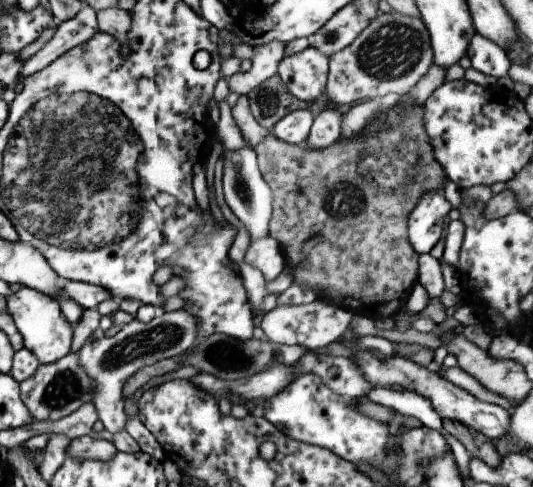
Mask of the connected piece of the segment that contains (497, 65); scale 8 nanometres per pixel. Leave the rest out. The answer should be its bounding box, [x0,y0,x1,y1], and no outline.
[466,33,511,78]

